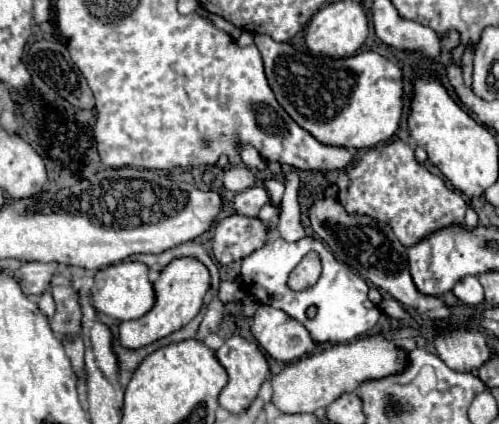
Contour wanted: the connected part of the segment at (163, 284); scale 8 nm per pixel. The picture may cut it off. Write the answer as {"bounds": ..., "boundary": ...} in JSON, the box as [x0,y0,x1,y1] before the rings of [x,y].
{"bounds":[118,258,210,350],"boundary":[[[176,258],[172,260],[160,274],[160,278],[154,282],[154,306],[148,314],[144,314],[138,320],[128,320],[118,324],[118,336],[120,344],[128,350],[144,348],[176,330],[186,326],[202,308],[204,296],[210,288],[210,274],[202,262],[196,258]]]}

